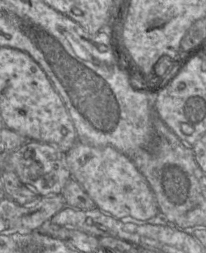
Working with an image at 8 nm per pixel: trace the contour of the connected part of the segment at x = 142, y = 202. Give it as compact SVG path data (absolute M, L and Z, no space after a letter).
M80 141L66 153L71 177L94 201L95 207L114 218L148 222L160 217L157 201L146 178L127 155L112 146L97 147Z

